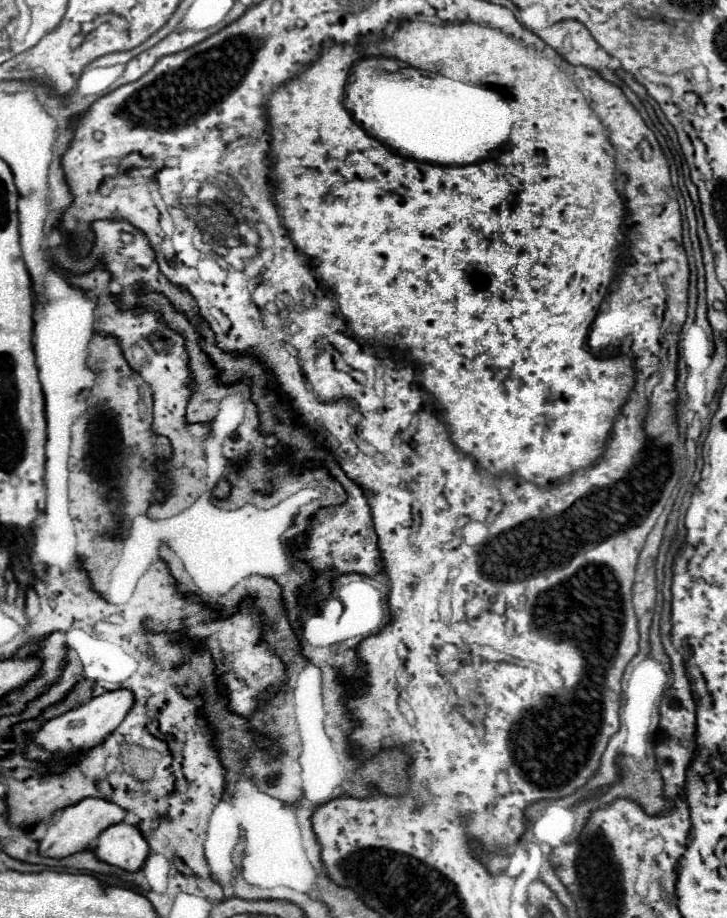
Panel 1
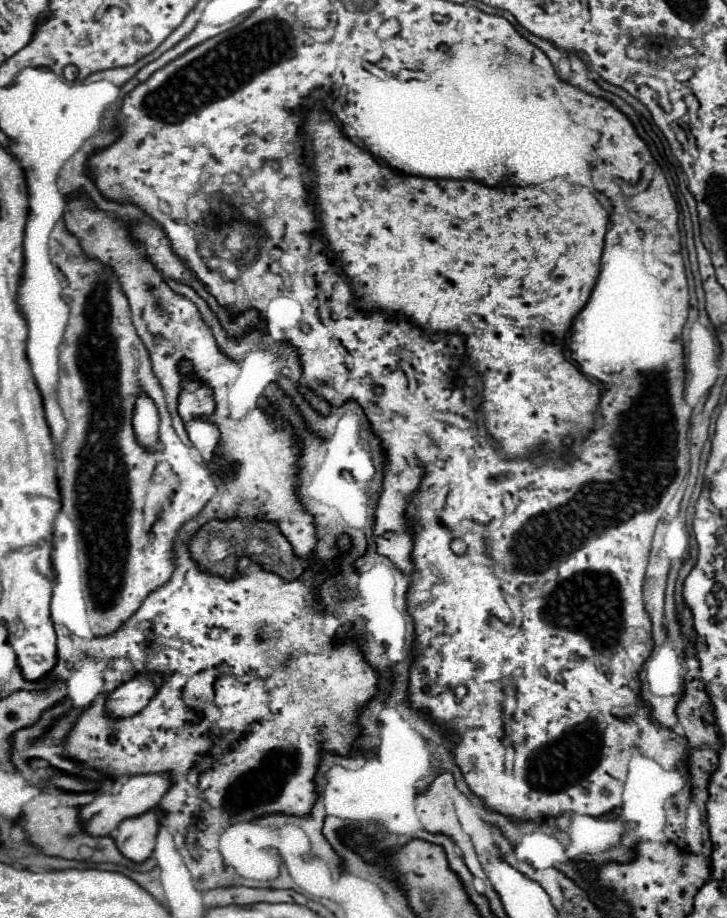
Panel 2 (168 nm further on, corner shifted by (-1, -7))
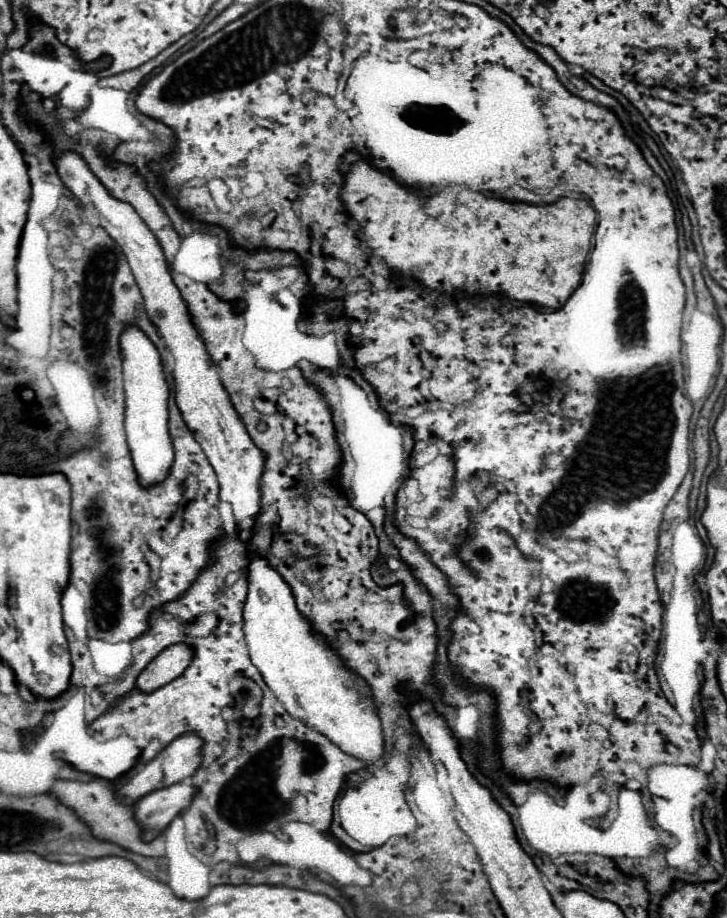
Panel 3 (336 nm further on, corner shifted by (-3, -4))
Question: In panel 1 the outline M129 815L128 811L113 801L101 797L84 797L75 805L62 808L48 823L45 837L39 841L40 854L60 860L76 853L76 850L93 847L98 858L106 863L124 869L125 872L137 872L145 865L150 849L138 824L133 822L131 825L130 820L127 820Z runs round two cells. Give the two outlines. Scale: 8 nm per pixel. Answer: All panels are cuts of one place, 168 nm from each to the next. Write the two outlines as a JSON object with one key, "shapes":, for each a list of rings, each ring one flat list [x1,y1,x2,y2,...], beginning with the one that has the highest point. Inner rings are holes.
{"shapes":[[[84,797,75,805,62,808,48,823,45,837,39,841,40,854,44,857,60,860,72,853,76,853,76,850,93,847,102,831,105,831,111,825,115,825,115,823,127,820,129,815,128,811,122,809,113,801,101,797]],[[123,820,102,831,93,845,98,858,125,872,137,872,145,865,149,856,149,844,138,824]]]}

